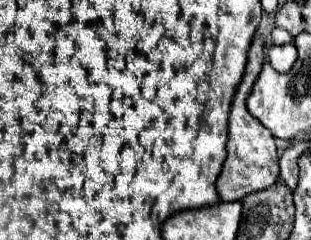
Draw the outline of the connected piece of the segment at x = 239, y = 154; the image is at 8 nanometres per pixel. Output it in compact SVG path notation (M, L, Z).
M256 34L252 48L248 52L248 68L246 74L242 78L242 84L238 86L238 92L234 96L232 102L232 110L230 110L230 130L228 130L228 158L222 166L222 172L216 180L216 192L220 196L222 202L236 202L242 200L246 194L264 190L266 186L272 186L278 178L278 154L276 154L276 142L274 136L270 134L268 128L264 128L262 124L258 124L258 120L248 112L246 108L246 96L254 84L254 80L258 78L258 72L262 68L262 60L264 60L264 52L262 52L262 38Z

